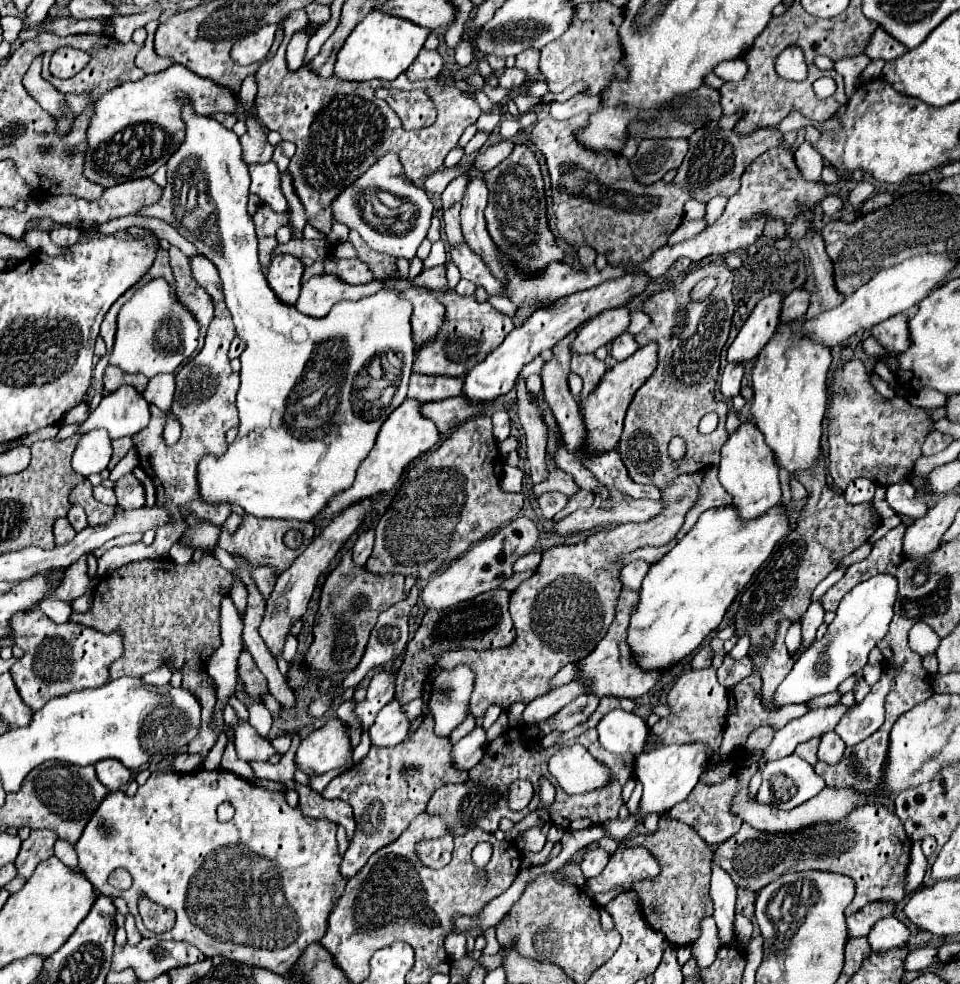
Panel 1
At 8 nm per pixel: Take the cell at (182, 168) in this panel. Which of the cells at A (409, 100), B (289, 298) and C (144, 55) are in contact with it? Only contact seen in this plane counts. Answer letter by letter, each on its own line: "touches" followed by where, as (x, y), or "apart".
A: apart
B: touches (275, 295)
C: apart

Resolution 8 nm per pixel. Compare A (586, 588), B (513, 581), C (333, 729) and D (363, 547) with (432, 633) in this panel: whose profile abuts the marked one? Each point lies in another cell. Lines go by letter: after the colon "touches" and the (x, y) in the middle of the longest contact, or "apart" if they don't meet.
A: touches (488, 648)
B: touches (505, 589)
C: apart
D: apart

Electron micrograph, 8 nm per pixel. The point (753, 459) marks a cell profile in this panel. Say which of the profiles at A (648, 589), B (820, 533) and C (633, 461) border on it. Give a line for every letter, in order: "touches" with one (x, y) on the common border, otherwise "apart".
A: touches (753, 517)
B: apart
C: touches (721, 449)

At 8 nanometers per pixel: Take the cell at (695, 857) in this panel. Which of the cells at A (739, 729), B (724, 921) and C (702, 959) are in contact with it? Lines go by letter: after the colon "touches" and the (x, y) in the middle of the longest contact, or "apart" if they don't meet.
A: apart
B: touches (709, 889)
C: touches (699, 928)

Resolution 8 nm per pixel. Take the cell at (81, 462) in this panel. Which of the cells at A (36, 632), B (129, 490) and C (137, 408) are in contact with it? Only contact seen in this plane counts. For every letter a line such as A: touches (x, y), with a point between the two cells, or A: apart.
A: apart
B: apart
C: touches (101, 428)

